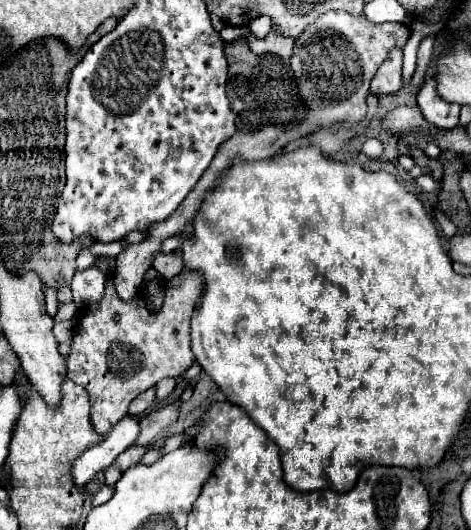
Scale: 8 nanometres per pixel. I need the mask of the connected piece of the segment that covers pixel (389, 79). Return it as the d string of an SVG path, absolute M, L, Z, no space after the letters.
M395 48L389 52L381 68L377 70L375 78L371 80L371 92L375 94L393 94L401 90L401 64L403 64L403 52L401 48Z

